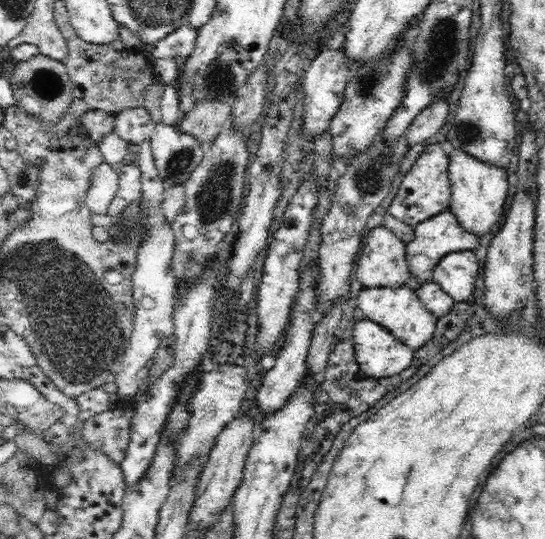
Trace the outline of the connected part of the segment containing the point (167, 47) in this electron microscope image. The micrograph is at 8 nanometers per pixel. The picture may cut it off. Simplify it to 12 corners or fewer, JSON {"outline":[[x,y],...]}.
{"outline":[[188,22],[140,47],[146,56],[175,57],[181,70],[194,50],[198,29]]}

